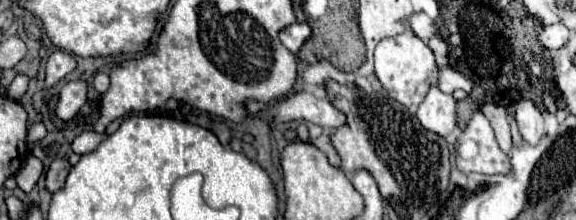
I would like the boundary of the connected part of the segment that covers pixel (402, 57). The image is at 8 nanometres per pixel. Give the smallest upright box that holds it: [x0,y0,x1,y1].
[374,29,438,107]

